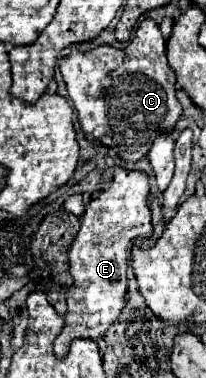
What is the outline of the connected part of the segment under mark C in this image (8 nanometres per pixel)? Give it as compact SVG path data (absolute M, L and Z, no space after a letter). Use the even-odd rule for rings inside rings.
M152 19L142 21L142 25L136 29L136 37L128 43L124 51L114 49L110 45L100 45L90 53L72 51L70 57L64 57L60 61L60 73L64 77L68 97L74 103L74 109L78 113L78 123L86 139L114 149L118 157L122 157L124 161L136 163L144 159L154 139L162 133L170 133L182 115L182 107L176 99L176 87L174 87L176 77L166 63L166 43L158 25ZM96 129L104 129L104 135L98 139L94 137Z

